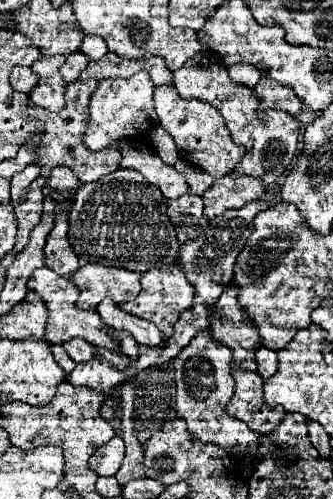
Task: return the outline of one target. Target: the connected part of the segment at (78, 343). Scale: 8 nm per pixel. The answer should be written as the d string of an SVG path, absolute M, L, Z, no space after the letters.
M70 339L64 343L64 349L66 353L78 363L78 361L90 361L94 357L94 353L98 351L96 345L90 345L88 341L82 341L82 339Z

